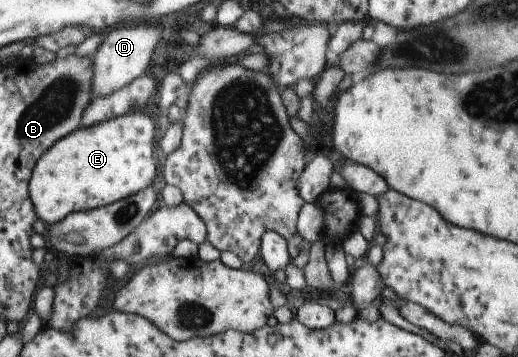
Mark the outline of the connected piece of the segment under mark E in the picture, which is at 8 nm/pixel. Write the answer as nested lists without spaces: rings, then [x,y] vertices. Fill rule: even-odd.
[[[133,109],[131,113],[123,113],[89,127],[80,126],[54,141],[37,158],[28,181],[27,193],[37,218],[45,221],[46,226],[56,224],[70,213],[106,206],[151,186],[156,170],[153,155],[157,151],[153,143],[156,134],[154,122],[143,109]]]

